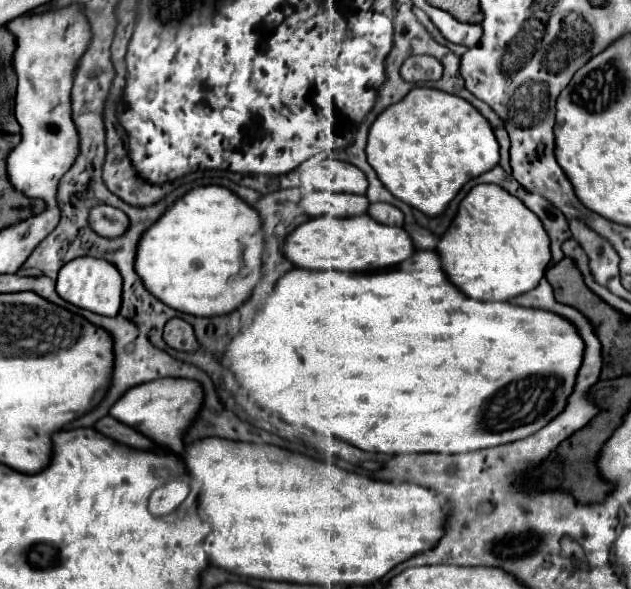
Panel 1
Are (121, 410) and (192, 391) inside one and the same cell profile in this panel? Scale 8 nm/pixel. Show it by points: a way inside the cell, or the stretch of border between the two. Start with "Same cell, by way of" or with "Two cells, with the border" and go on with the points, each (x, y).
Same cell, by way of (152, 410), (180, 399)

